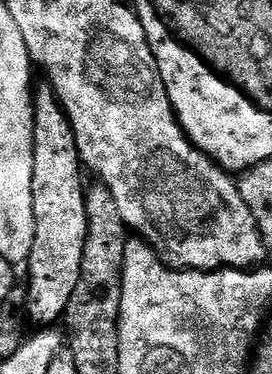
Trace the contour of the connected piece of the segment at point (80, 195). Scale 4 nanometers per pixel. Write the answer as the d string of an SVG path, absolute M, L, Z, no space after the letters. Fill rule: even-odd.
M41 83L35 89L34 102L34 246L30 250L26 261L28 268L28 284L26 283L26 316L36 326L56 326L64 320L64 311L68 308L70 294L74 294L74 286L78 284L82 268L82 250L86 246L88 233L88 219L86 218L86 183L80 177L82 161L80 151L76 145L76 135L70 126L68 116L60 105L51 84Z

